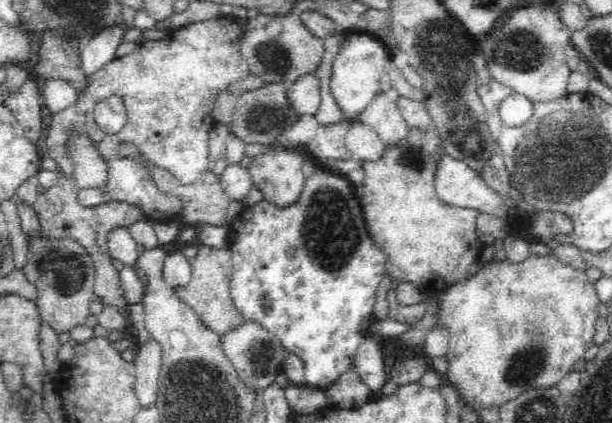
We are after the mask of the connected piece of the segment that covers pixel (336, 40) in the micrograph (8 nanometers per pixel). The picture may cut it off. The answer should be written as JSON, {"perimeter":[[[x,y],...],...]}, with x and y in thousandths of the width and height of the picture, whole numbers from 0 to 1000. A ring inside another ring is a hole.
{"perimeter":[[[542,78],[539,87],[529,92],[533,125],[529,125],[526,154],[523,154],[520,168],[516,168],[516,177],[520,177],[520,187],[523,187],[523,201],[526,201],[526,243],[523,243],[523,258],[520,258],[520,267],[516,267],[516,281],[520,281],[520,296],[523,296],[523,300],[533,300],[533,296],[542,296],[542,291],[562,286],[559,262],[552,258],[549,234],[546,234],[546,225],[539,220],[539,177],[542,177],[542,168],[546,168],[546,139],[549,139],[549,130],[552,130],[559,83],[562,83],[562,78]]]}

